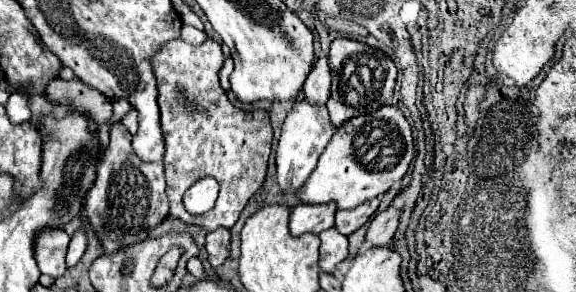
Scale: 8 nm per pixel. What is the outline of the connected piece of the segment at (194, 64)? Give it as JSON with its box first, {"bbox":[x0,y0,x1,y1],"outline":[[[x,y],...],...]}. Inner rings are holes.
{"bbox":[152,39,272,231],"outline":[[[182,39],[170,41],[152,59],[160,89],[158,105],[166,147],[164,165],[168,197],[172,199],[170,213],[184,223],[202,225],[206,231],[214,231],[218,227],[230,229],[238,221],[248,199],[264,183],[272,143],[268,111],[254,109],[254,113],[244,113],[228,101],[218,77],[222,65],[222,49],[212,39],[208,39],[202,47],[192,47]],[[206,175],[220,181],[218,203],[202,215],[190,215],[182,205],[182,195],[194,181]]]}

